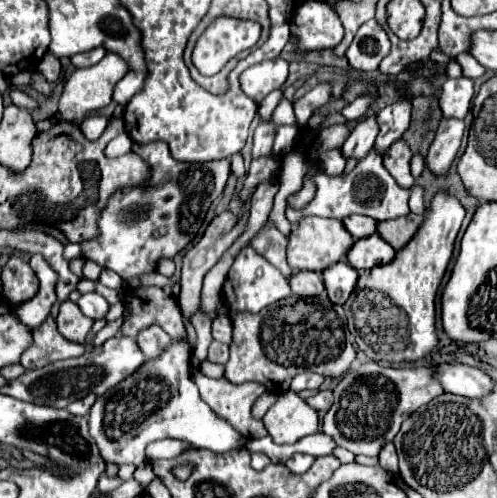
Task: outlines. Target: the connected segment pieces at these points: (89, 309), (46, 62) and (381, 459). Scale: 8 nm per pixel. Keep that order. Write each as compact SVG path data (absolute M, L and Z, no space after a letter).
M96 292L84 294L84 296L78 300L78 306L80 306L80 310L82 310L88 318L92 318L92 320L104 318L104 316L108 314L108 308L110 308L110 304L106 302L106 298L100 296L100 294L96 294Z
M49 51L43 55L38 65L37 70L39 69L49 82L54 83L59 79L62 71L60 60Z
M386 444L378 456L378 464L388 470L388 474L392 474L394 478L398 478L398 454L394 444Z

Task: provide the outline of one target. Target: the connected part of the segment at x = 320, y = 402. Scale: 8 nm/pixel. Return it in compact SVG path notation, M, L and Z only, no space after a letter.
M320 390L314 396L306 398L306 404L318 412L326 412L332 406L332 390Z

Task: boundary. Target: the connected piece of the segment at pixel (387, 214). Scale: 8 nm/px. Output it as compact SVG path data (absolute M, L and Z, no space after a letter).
M372 150L362 162L356 164L356 168L346 176L326 176L324 172L318 172L314 176L316 194L312 204L294 210L292 206L286 208L286 218L296 226L300 218L306 216L324 216L324 218L346 218L352 214L364 214L374 220L392 220L406 216L408 210L408 198L410 192L406 188L400 188L396 180L388 174L388 170L382 166L382 158Z

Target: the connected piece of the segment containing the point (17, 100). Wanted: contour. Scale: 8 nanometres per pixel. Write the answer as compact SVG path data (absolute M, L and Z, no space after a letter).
M12 90L10 93L13 104L27 109L38 109L39 104L22 90Z

